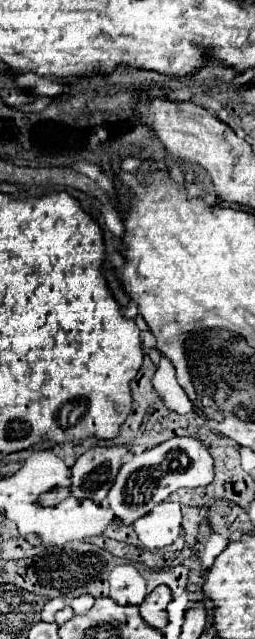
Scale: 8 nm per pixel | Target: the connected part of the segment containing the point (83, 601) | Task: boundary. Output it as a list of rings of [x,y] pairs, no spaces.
[[[79,595],[79,597],[75,597],[75,599],[71,601],[71,607],[73,607],[75,613],[81,615],[81,613],[85,613],[87,609],[91,609],[93,603],[95,603],[93,595]]]

